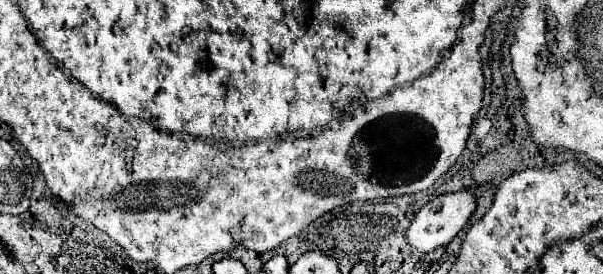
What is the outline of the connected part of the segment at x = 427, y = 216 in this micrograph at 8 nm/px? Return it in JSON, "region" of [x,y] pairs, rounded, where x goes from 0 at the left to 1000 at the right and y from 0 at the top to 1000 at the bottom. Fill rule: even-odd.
{"region":[[[778,697],[725,712],[685,792],[685,814],[672,843],[672,872],[675,872],[675,887],[685,916],[692,916],[698,931],[708,931],[708,923],[721,916],[725,901],[735,901],[735,894],[748,887],[751,865],[774,821],[784,770],[788,770],[788,719]]]}

